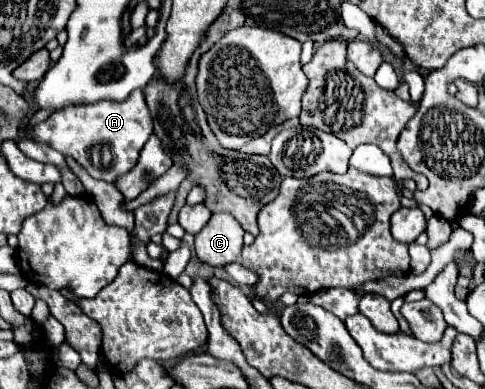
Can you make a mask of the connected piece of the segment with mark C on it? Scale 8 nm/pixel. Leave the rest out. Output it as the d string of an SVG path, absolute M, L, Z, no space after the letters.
M217 212L195 236L197 258L209 266L227 266L235 262L243 248L243 228L227 212Z

